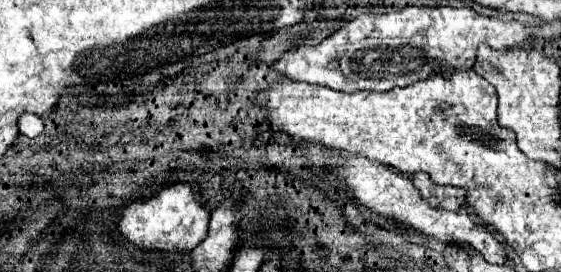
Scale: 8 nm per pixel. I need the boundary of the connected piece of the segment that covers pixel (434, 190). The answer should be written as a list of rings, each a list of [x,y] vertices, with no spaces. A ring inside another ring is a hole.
[[[424,172],[412,174],[412,182],[414,182],[414,186],[420,190],[422,198],[424,198],[430,206],[444,208],[444,210],[450,210],[450,208],[466,208],[466,212],[472,216],[472,220],[476,220],[480,226],[488,228],[488,224],[468,206],[468,202],[464,202],[464,198],[466,198],[466,190],[464,190],[464,188],[434,184],[434,182],[428,178],[428,174],[424,174]]]

